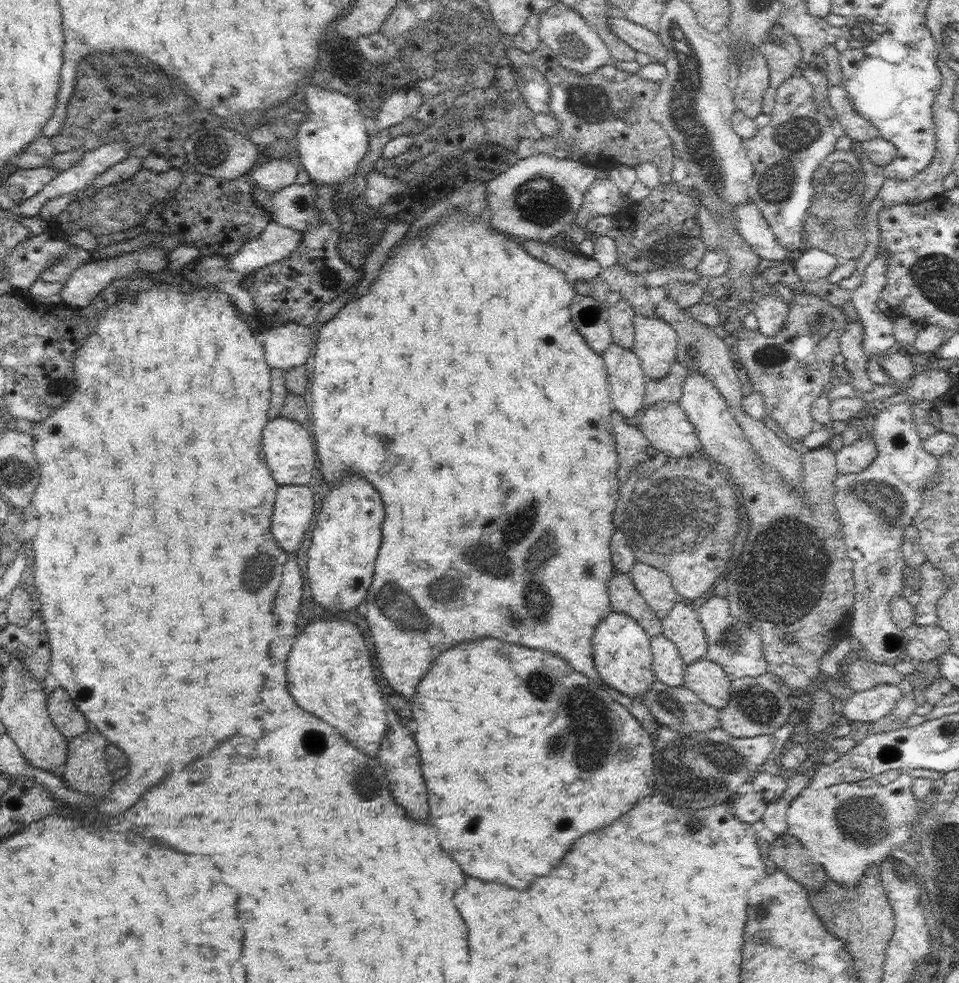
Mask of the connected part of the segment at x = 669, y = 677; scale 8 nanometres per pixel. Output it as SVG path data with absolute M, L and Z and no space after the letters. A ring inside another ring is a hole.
M660 634L651 637L651 652L655 679L672 687L683 685L685 665L676 645Z

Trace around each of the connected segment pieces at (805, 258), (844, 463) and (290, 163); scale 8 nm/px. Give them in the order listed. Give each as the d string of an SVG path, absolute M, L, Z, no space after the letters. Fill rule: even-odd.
M810 248L808 252L796 254L792 261L800 280L811 283L827 277L843 260L818 248Z
M863 431L854 444L844 445L835 453L837 472L839 474L862 472L870 467L876 456L878 456L877 448L875 448L870 431Z
M296 156L285 159L273 159L267 162L257 162L254 169L246 175L254 185L267 192L278 192L291 186L297 179L298 170L294 165Z

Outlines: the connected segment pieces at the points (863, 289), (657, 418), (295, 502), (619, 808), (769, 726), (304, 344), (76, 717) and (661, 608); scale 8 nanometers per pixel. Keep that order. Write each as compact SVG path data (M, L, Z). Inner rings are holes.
M877 248L877 256L870 262L869 265L864 269L864 275L862 276L862 283L856 289L852 291L852 302L858 315L860 316L860 323L862 323L863 339L862 348L865 354L870 357L879 359L880 356L885 355L884 352L890 348L895 338L893 335L894 322L892 317L886 317L880 309L878 309L877 300L881 298L882 289L886 284L886 258L888 258L888 251Z
M661 400L644 408L639 428L648 442L668 458L695 456L700 450L696 427L676 402Z
M284 484L277 488L273 510L272 534L287 552L298 552L306 528L314 516L315 489L300 484Z
M489 636L477 638L474 642L472 642L472 640L465 640L465 642L470 642L470 644L458 644L456 648L446 650L444 654L440 654L440 656L434 660L430 672L422 678L422 682L420 682L420 686L418 686L418 694L416 694L414 700L412 700L412 712L414 712L412 716L414 716L416 724L418 724L414 738L416 738L416 744L418 744L418 750L420 750L422 772L424 772L424 780L426 780L426 786L428 786L430 822L438 828L438 838L440 838L440 846L442 846L444 854L448 854L452 861L456 860L466 874L470 874L470 876L474 876L474 878L480 878L480 880L484 880L484 882L498 882L498 884L508 884L508 886L512 886L512 888L518 888L518 890L528 890L530 884L532 884L532 878L534 878L534 876L548 876L548 874L552 872L552 868L560 864L560 858L564 858L564 854L570 850L570 846L572 846L580 836L612 824L612 822L614 822L616 818L620 818L624 812L632 810L634 804L636 804L640 798L644 798L644 796L648 796L648 794L654 792L656 786L654 773L656 768L653 757L655 747L653 738L623 704L620 704L616 698L610 696L609 688L602 688L601 684L594 683L588 676L574 671L574 669L572 669L566 661L562 661L562 658L558 657L558 655L546 653L546 651L540 651L540 649L522 647L521 644L502 643L497 638L490 638Z
M770 671L756 677L731 678L730 700L726 708L719 709L721 728L738 738L773 734L797 715L788 701L788 692L780 679Z
M285 322L266 328L264 337L265 361L271 368L286 371L304 365L314 346L311 340L311 326Z
M61 686L47 696L46 702L49 717L68 742L87 731L90 722Z
M635 561L628 575L636 590L644 597L652 612L660 620L663 620L672 610L672 607L680 601L680 596L667 572L643 562Z

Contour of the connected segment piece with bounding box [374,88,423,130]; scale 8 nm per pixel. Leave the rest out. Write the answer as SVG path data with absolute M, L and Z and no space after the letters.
M402 88L398 92L394 92L386 104L380 108L380 114L378 114L378 120L376 122L377 128L380 130L388 128L388 126L394 126L400 124L411 116L417 113L418 106L423 103L423 99L420 96L418 90L410 90L410 88Z

